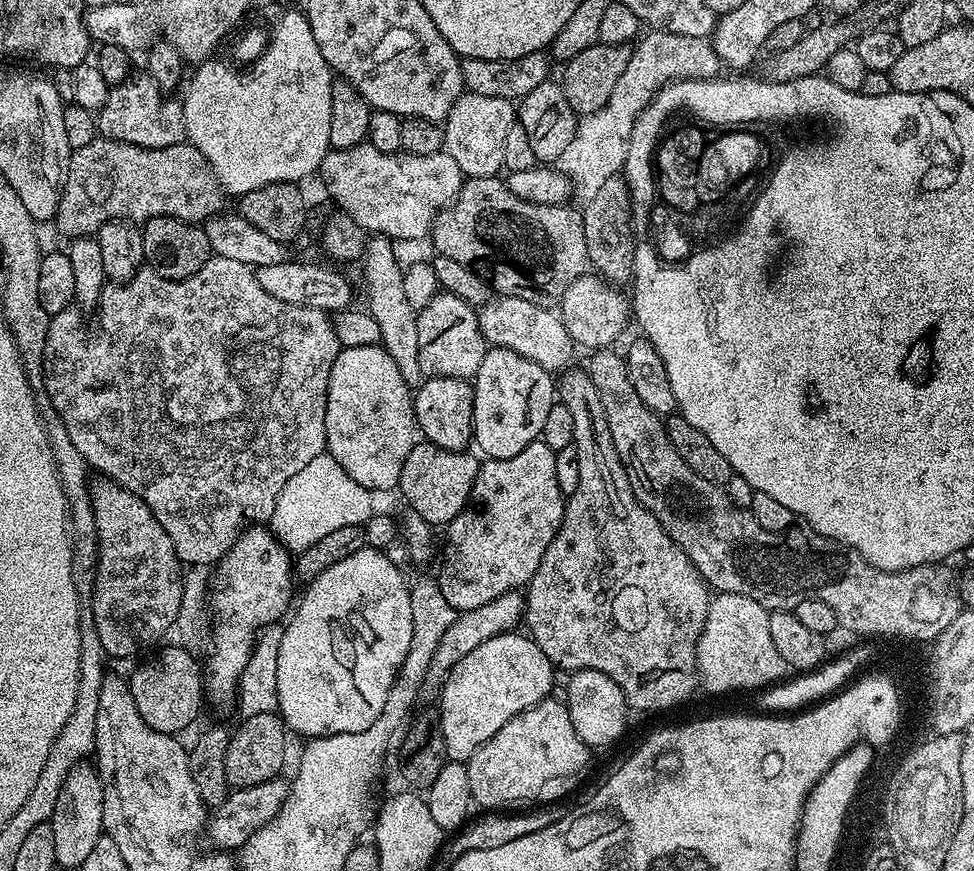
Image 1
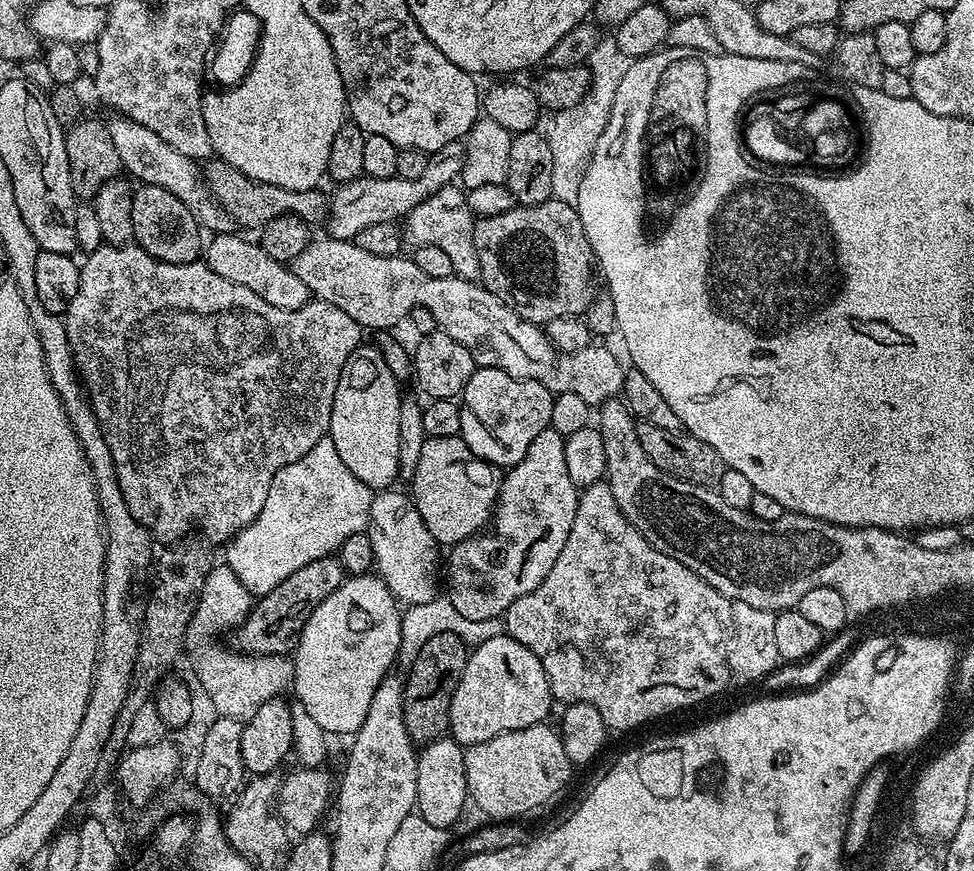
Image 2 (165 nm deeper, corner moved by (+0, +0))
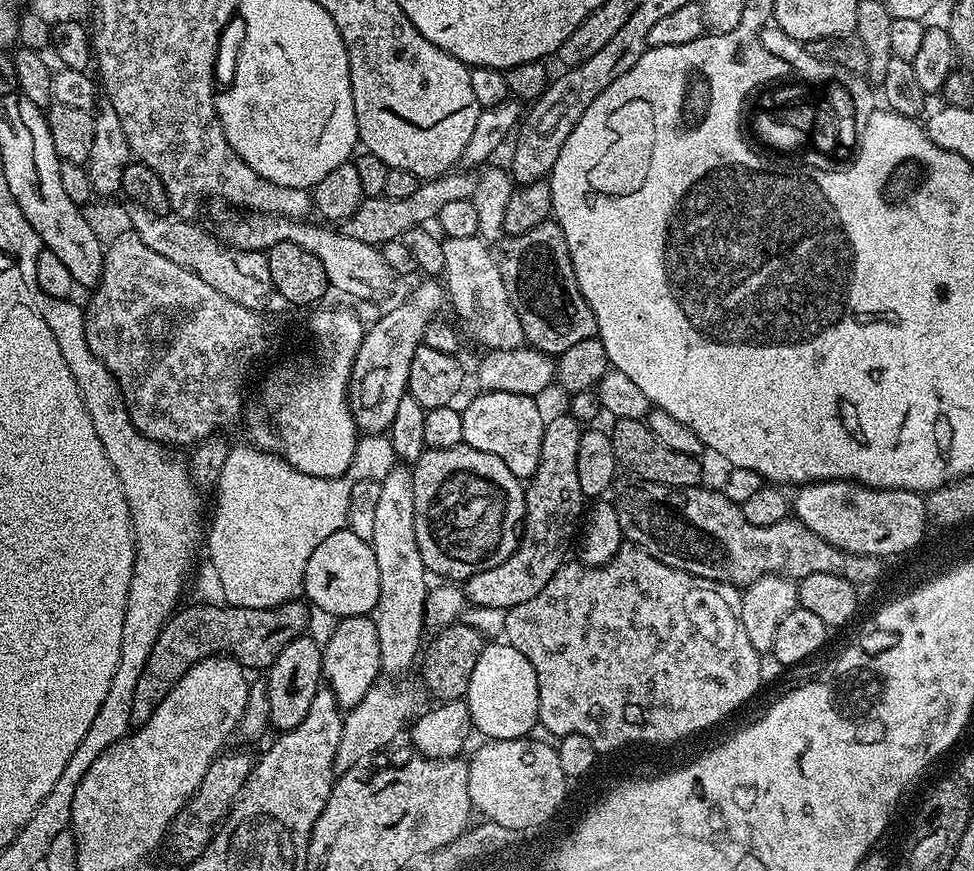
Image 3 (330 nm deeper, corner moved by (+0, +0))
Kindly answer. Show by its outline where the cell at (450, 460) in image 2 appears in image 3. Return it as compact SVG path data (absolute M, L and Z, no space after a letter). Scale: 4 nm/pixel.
M462 443L450 450L425 448L423 454L411 465L411 469L412 481L414 482L414 538L418 538L418 550L422 554L425 569L433 577L435 577L434 575L444 576L440 578L448 582L463 582L482 570L502 566L502 562L506 562L506 558L510 558L510 554L514 554L514 550L520 544L524 527L524 493L526 488L517 476L510 474L510 466L506 466L506 462L502 462L502 458L498 458L494 454L486 454L482 450L474 450L469 448L467 444Z

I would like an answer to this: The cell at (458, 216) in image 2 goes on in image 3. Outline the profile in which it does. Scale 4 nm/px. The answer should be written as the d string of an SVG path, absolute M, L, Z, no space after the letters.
M479 235L470 238L447 238L442 246L442 255L446 257L443 283L446 285L446 296L452 300L452 308L460 315L459 323L468 327L468 332L480 344L485 344L485 349L497 352L509 352L512 348L521 347L525 343L522 322L518 322L518 314L514 306L510 306L510 294L506 294L506 282L502 282L502 274L497 257L487 243Z

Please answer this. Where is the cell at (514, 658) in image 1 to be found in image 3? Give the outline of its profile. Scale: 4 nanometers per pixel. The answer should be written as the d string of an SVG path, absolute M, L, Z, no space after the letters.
M506 642L485 643L474 665L474 674L470 674L466 699L473 729L490 740L525 739L540 719L538 674L534 674L534 666L530 666L526 654L522 654L522 650L514 650L514 646Z

